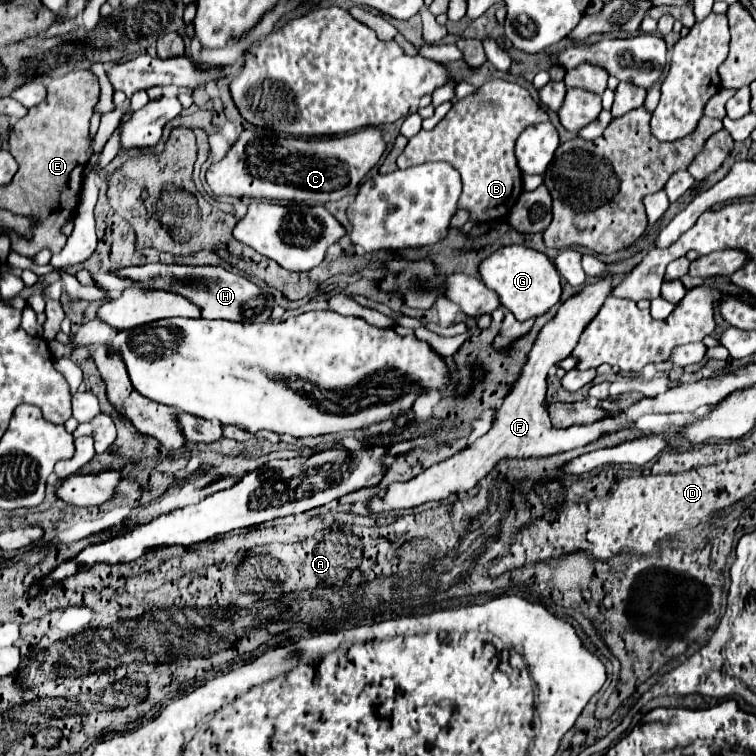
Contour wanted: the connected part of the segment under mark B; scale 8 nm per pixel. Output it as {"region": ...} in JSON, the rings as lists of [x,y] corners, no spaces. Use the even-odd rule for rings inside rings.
{"region":[[[491,79],[477,93],[453,103],[451,111],[431,131],[419,131],[409,139],[397,157],[399,169],[427,161],[451,163],[463,179],[459,209],[467,209],[471,221],[495,221],[507,217],[521,193],[521,173],[515,159],[515,141],[519,133],[533,125],[549,121],[547,113],[531,99],[529,91],[505,79]]]}

